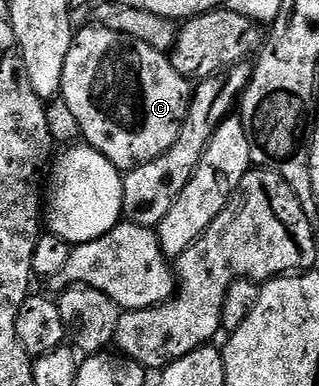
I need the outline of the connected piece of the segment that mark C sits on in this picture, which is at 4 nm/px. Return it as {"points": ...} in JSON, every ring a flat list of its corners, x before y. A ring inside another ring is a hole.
{"points":[[90,25,90,27,83,28,82,31,80,28,74,34,71,53,67,53,67,61,63,65,63,81,61,82,60,98,67,101,68,107,71,108,71,113,75,113,75,117,79,120,81,139,88,146,94,147,99,153,103,153,103,157,107,157,107,161,111,161,111,165,115,165,118,171,126,173,148,162,155,161,161,154,167,153,171,145,174,145,176,138,179,137,180,127,184,123,185,115,188,113,191,98,191,83,190,80,183,78,172,67,166,52,151,49,151,45,143,45,143,41,135,41,123,33,115,33,106,27]]}

